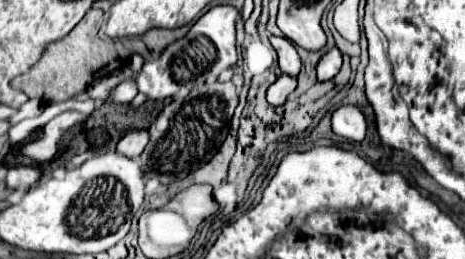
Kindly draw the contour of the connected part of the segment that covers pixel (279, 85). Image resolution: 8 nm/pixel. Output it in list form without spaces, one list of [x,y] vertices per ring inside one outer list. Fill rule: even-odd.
[[[281,74],[267,90],[267,100],[273,104],[273,106],[279,106],[287,100],[287,96],[297,88],[297,78],[293,76],[287,76],[287,74]]]

